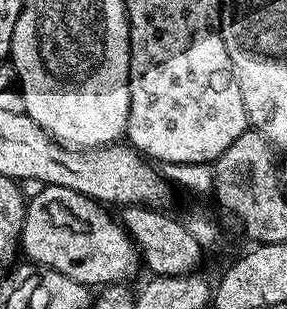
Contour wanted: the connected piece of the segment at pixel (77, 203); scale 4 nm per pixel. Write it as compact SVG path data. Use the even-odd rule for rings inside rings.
M45 186L41 193L27 199L21 240L22 254L24 256L27 254L33 262L39 263L35 265L40 268L61 273L64 280L74 284L110 285L127 281L135 270L140 270L141 260L138 251L135 250L135 243L123 228L122 222L116 216L114 219L107 211L110 210L104 204L98 203L96 199L85 197L73 189Z

